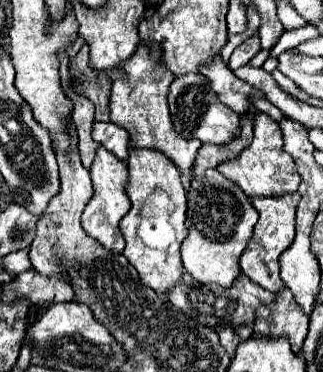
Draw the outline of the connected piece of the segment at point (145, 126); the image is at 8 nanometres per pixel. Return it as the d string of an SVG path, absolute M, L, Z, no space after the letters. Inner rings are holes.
M141 39L139 47L135 49L135 55L131 55L131 59L127 59L127 63L123 63L119 71L105 71L105 73L113 81L113 93L109 99L111 121L129 131L129 137L135 147L149 147L165 153L177 165L177 169L185 179L193 179L191 167L201 143L197 139L183 139L171 123L167 95L175 75L171 75L171 71L163 67L159 45L147 45ZM141 91L143 91L143 105L141 105Z

